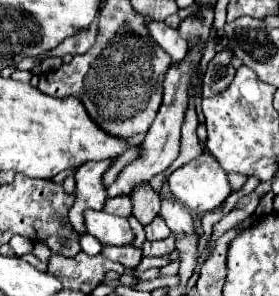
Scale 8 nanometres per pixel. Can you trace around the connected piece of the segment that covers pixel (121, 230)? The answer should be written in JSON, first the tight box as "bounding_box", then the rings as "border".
{"bounding_box":[86,210,134,246],"border":[[[88,210],[86,212],[86,228],[92,236],[96,236],[102,244],[112,246],[128,246],[134,240],[134,232],[128,224],[128,220],[120,216],[112,216],[104,210]]]}

